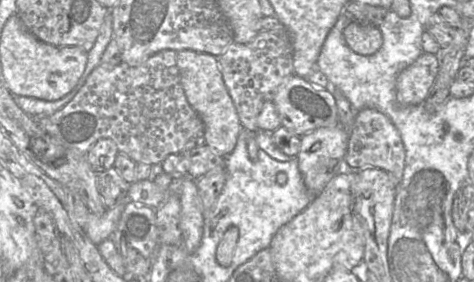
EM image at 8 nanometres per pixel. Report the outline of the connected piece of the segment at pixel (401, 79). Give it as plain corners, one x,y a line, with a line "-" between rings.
422,53
402,70
396,81
398,103
403,106
422,104
435,83
438,68
438,55

